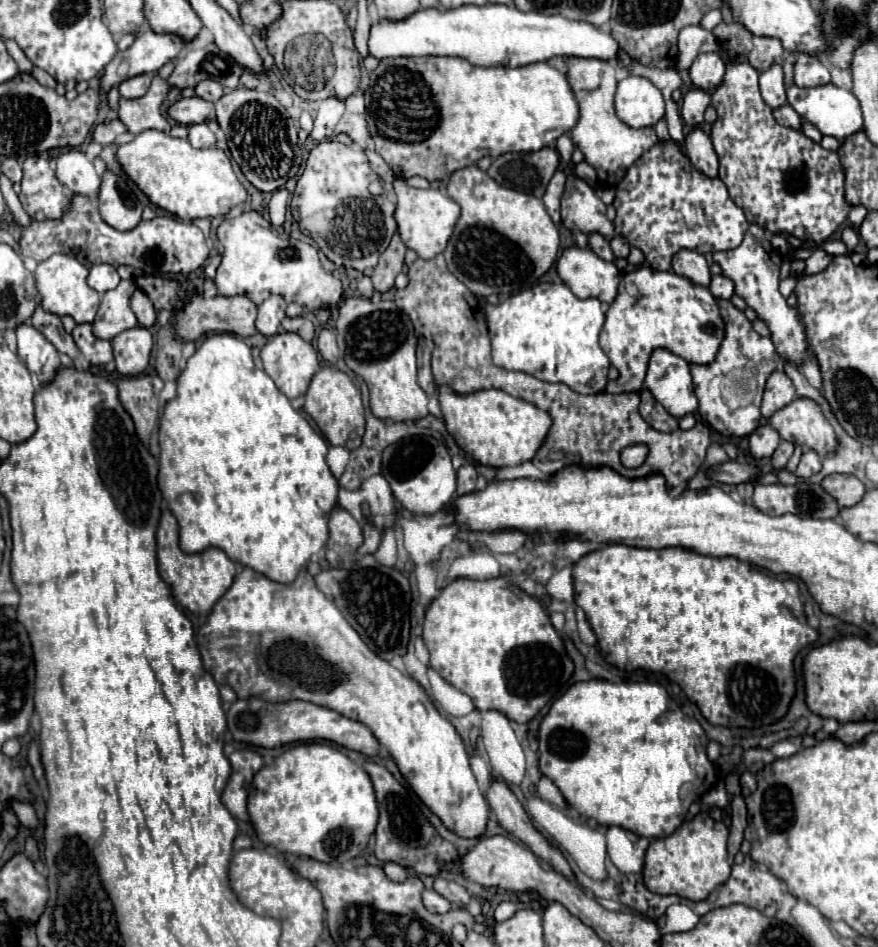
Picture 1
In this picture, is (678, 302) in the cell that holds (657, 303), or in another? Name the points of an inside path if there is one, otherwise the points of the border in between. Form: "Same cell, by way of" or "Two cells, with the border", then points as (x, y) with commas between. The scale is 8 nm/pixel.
Same cell, by way of (668, 305)

